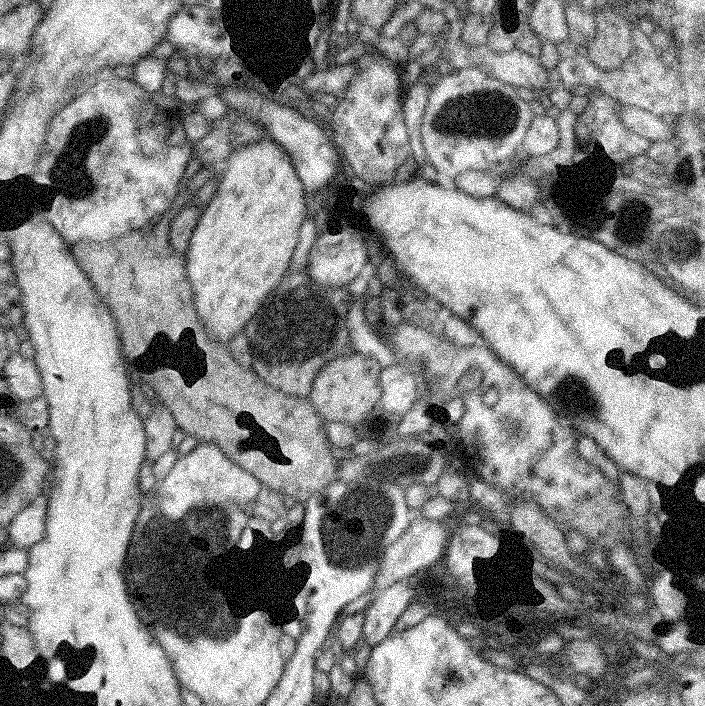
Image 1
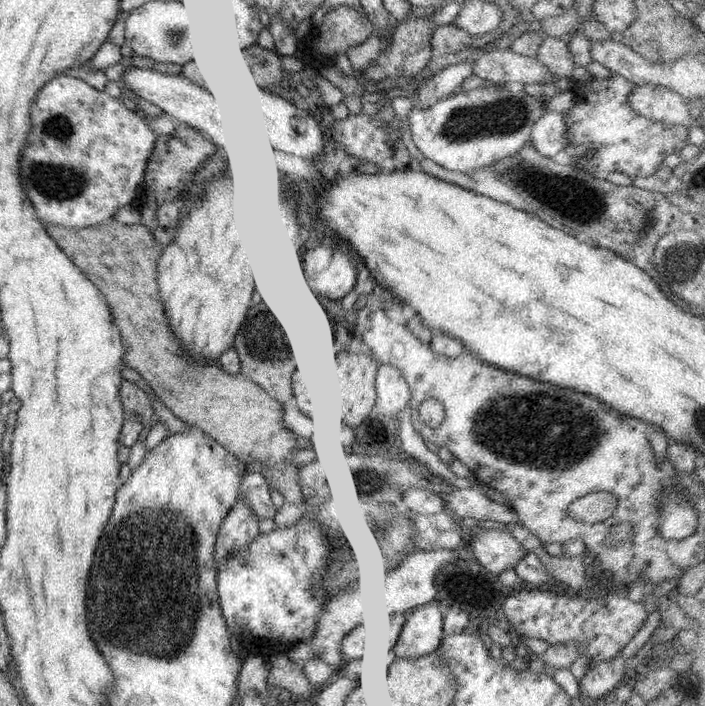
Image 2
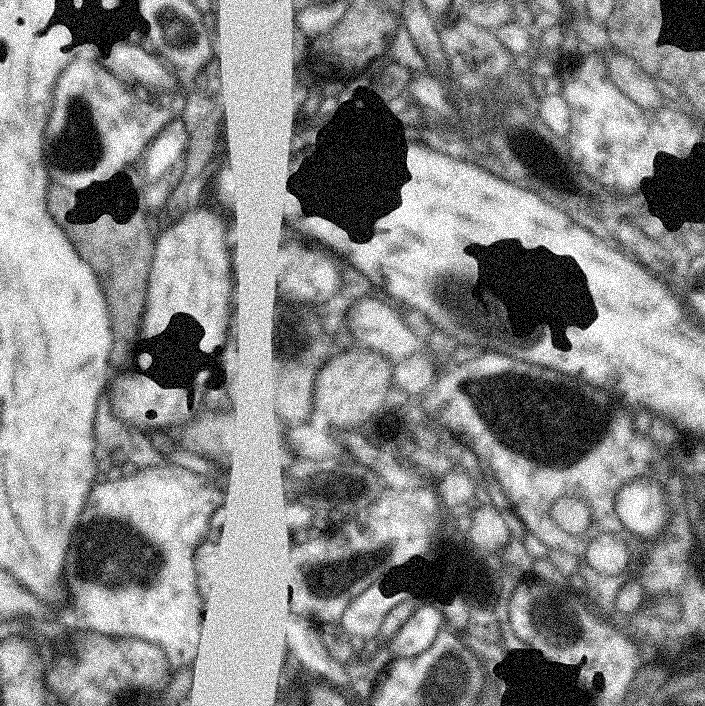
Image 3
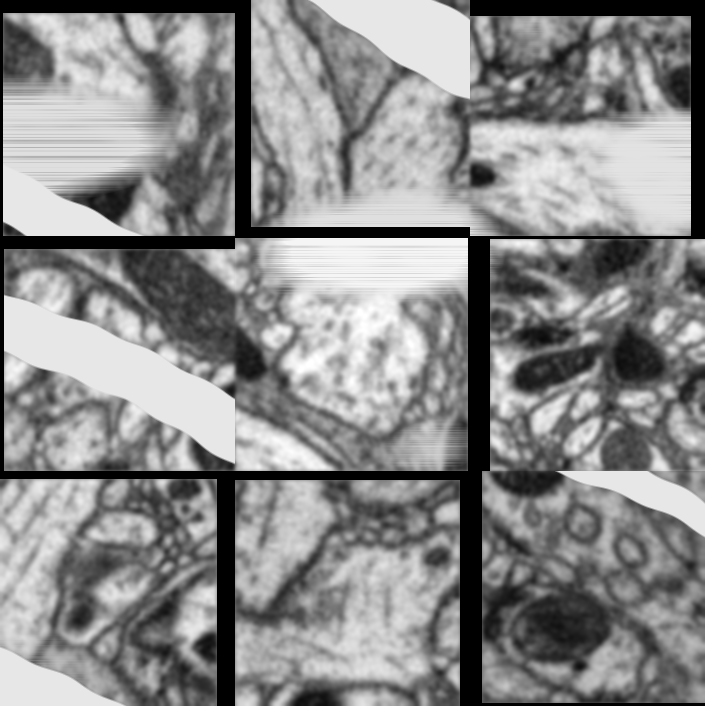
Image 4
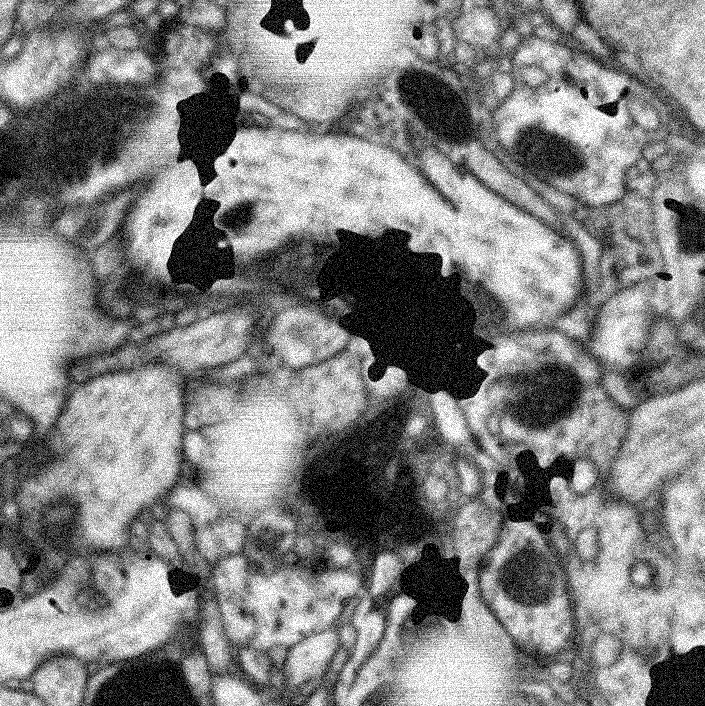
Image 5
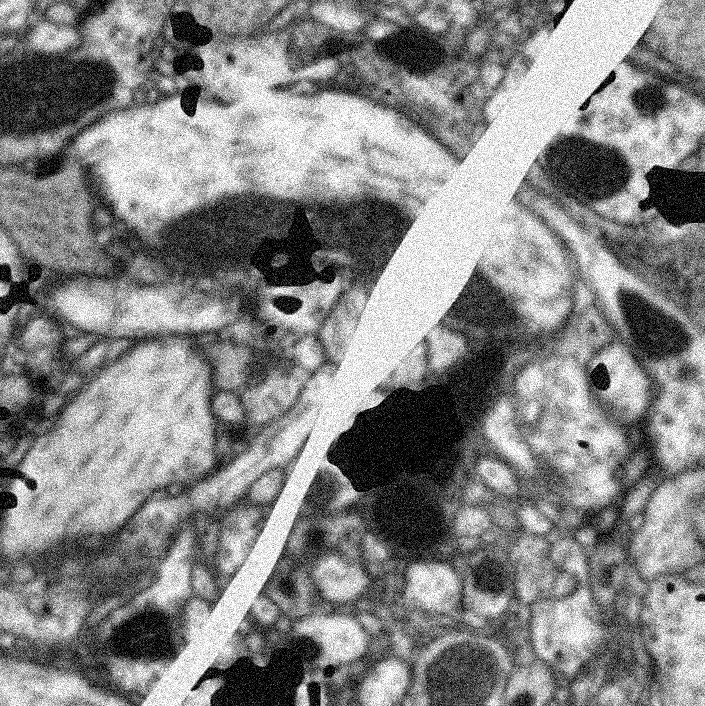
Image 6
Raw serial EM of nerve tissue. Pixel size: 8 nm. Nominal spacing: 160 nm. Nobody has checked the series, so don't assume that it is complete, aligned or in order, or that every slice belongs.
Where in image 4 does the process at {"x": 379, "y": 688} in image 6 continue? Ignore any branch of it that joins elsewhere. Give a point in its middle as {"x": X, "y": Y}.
{"x": 582, "y": 437}

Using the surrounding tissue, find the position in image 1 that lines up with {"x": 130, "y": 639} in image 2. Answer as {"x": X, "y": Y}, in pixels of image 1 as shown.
{"x": 159, "y": 607}

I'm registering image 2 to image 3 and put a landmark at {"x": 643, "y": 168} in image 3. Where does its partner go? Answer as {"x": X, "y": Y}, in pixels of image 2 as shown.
{"x": 623, "y": 168}

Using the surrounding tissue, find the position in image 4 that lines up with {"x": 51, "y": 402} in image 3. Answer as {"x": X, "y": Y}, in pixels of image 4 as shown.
{"x": 315, "y": 183}

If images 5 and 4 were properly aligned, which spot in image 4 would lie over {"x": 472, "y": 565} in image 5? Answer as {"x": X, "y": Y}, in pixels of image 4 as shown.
{"x": 675, "y": 392}

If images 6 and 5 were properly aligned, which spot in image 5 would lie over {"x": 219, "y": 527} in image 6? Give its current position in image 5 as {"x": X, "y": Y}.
{"x": 207, "y": 576}

